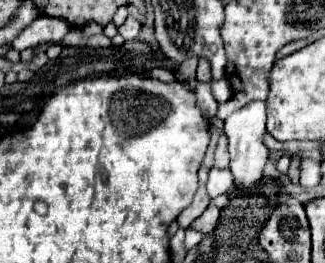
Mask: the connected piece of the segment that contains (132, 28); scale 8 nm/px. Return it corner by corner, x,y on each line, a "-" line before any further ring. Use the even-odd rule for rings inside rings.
127,16
127,20
119,26
119,34
125,38
125,40
133,40
137,38
137,34
141,32
141,22
135,18
135,16

